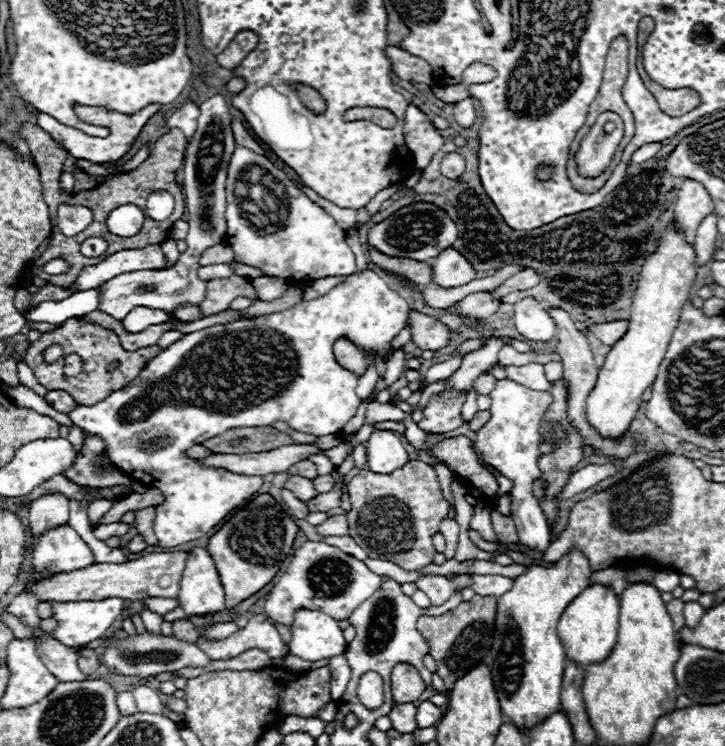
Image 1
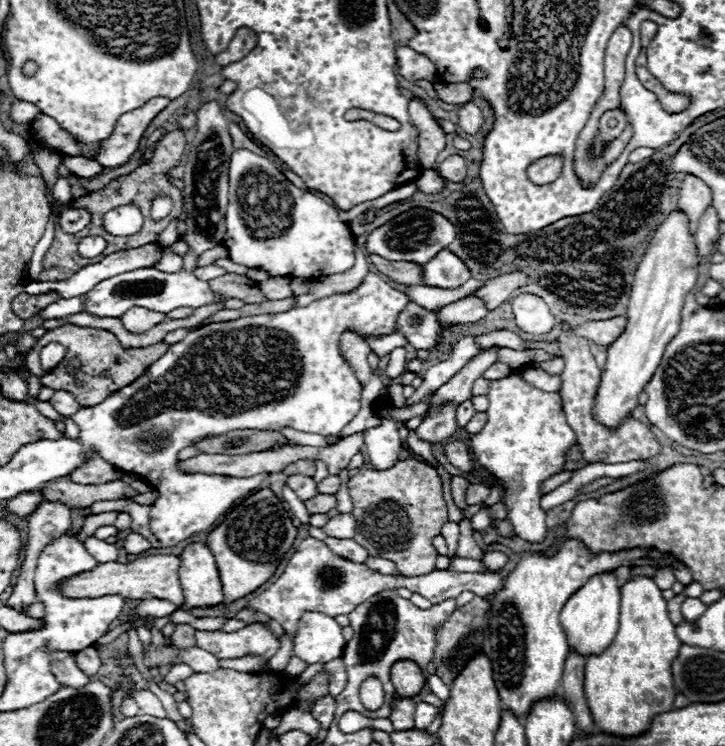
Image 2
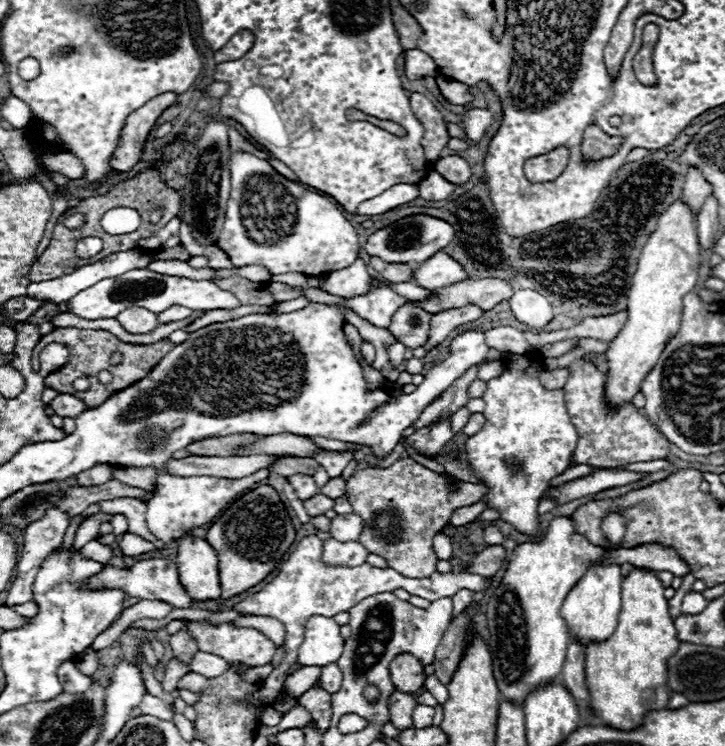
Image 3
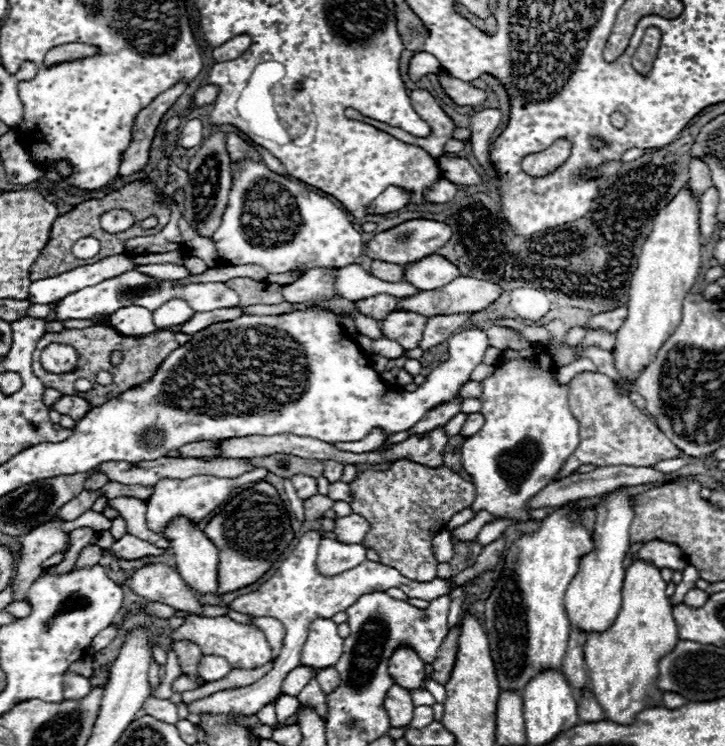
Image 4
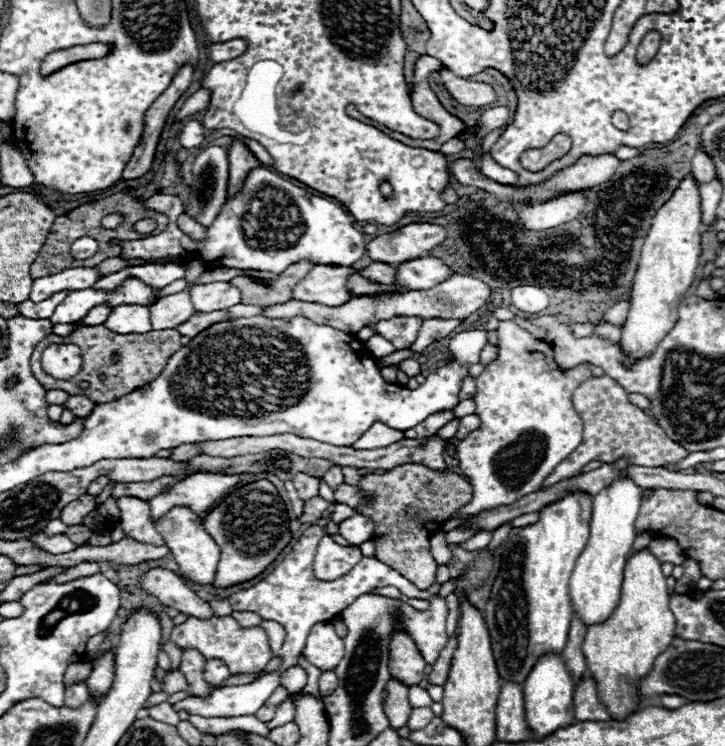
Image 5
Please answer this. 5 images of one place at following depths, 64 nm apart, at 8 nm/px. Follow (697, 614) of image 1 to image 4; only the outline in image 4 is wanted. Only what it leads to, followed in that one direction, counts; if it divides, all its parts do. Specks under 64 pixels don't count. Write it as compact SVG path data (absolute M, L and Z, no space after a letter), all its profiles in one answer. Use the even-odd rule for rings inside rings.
M692 588L692 590L688 592L688 596L684 598L684 602L686 602L686 604L692 604L692 606L702 606L706 598L708 598L708 594L706 594L704 590L700 590L700 588Z

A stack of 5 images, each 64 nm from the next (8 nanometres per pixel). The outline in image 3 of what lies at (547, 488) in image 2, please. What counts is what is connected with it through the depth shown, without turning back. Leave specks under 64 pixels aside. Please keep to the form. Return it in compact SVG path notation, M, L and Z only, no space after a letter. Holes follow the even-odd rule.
M580 464L569 467L562 474L553 478L550 482L549 487L560 486L570 480L574 480L580 476L586 476L592 472L593 472L593 467L586 464Z

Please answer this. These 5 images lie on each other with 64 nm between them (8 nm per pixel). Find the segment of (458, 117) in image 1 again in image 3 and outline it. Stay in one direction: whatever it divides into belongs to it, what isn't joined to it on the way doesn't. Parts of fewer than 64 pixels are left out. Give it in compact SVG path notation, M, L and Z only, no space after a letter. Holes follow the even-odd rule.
M472 108L464 114L464 130L474 144L478 144L482 140L482 136L492 126L492 122L494 122L492 112L484 110L484 108Z

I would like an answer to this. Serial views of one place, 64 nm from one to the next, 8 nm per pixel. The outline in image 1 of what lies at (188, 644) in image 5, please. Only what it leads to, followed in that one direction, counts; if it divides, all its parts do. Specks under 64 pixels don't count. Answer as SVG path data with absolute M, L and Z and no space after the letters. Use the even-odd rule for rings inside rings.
M260 614L250 618L250 622L244 628L240 628L224 640L208 640L206 636L198 636L196 646L204 648L204 652L208 652L212 660L230 660L252 648L264 650L272 658L280 658L288 652L274 624Z

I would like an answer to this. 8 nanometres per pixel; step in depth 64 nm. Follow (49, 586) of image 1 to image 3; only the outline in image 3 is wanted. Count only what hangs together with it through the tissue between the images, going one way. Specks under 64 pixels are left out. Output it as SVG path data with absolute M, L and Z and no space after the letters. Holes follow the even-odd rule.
M152 558L152 560L142 560L134 564L132 568L114 568L114 566L104 566L104 570L90 580L92 588L120 588L130 596L142 598L142 600L162 600L168 602L174 608L190 608L192 598L188 596L186 588L180 584L178 578L178 568L174 562L168 562L164 558Z

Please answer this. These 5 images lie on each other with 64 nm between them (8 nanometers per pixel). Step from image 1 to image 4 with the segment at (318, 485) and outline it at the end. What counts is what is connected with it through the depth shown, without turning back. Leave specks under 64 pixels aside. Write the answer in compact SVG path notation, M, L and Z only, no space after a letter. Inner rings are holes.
M334 482L334 484L330 484L330 494L328 494L334 502L336 500L342 500L342 502L352 502L352 492L350 492L350 486L346 484L346 482Z

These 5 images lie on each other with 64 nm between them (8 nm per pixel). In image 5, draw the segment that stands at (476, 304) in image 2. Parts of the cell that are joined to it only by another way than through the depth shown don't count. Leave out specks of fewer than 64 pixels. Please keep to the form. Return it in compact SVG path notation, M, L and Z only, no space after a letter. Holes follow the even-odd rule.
M424 320L416 340L410 344L410 352L420 354L426 346L430 346L434 340L440 340L444 336L448 336L460 322L458 320Z

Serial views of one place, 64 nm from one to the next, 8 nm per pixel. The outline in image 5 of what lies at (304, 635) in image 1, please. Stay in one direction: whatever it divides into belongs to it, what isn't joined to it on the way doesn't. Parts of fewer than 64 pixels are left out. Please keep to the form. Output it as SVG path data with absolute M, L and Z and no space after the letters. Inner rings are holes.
M330 622L314 624L302 652L306 660L322 672L334 670L344 658L344 640L334 632Z

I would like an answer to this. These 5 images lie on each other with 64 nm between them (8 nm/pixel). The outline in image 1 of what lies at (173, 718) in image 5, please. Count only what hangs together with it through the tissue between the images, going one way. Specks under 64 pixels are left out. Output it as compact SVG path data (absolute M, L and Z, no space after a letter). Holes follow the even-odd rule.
M138 686L134 690L134 698L136 698L136 704L138 704L138 710L140 712L150 712L150 714L162 714L162 704L160 704L160 698L158 694L148 688L148 686Z

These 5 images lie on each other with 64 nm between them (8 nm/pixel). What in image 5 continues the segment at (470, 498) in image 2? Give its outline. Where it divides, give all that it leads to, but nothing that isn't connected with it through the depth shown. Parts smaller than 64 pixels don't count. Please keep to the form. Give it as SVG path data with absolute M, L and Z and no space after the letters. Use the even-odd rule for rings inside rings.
M404 464L404 466L398 466L394 470L388 470L386 474L380 474L380 476L368 474L360 480L358 486L374 496L372 506L360 508L358 512L370 516L376 524L376 530L374 530L374 536L372 536L372 540L376 542L376 558L380 562L388 564L390 568L394 568L396 572L400 572L416 588L428 590L436 582L436 568L438 568L436 560L430 554L430 536L440 528L442 522L446 522L446 518L450 514L454 514L458 508L462 508L470 502L472 486L462 476L458 476L450 470L436 472L436 470L430 470L422 464Z

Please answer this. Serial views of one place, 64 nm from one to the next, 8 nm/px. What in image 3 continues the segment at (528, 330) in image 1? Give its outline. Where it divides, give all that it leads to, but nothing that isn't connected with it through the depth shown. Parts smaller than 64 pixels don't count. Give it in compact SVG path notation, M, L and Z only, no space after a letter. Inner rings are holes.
M516 290L510 298L514 316L530 328L544 328L552 318L550 302L534 290Z

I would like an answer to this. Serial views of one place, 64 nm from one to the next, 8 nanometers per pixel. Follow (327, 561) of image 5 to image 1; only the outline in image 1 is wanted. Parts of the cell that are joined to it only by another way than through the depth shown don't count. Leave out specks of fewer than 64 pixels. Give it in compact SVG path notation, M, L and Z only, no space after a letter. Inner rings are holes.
M328 536L328 538L324 538L324 542L326 542L326 544L332 544L332 546L336 546L336 548L340 548L344 554L350 554L350 556L362 560L362 562L368 558L366 552L364 552L350 536Z

